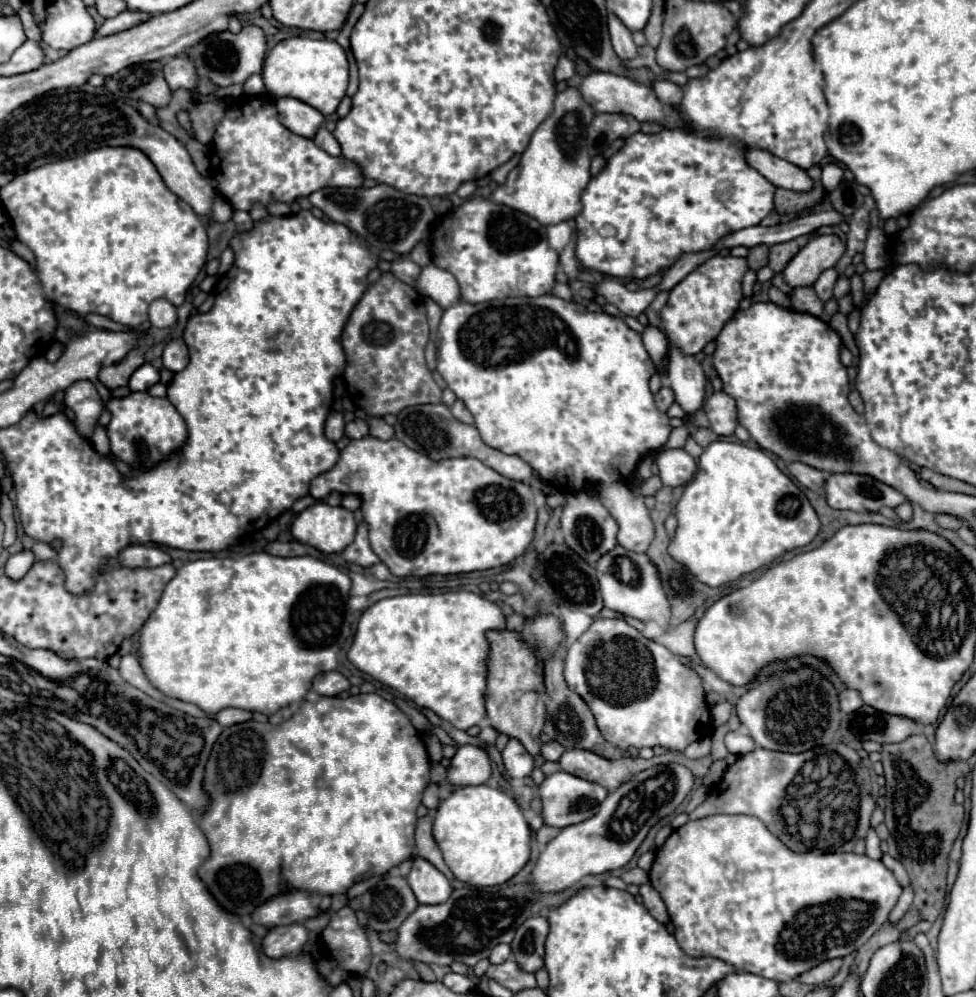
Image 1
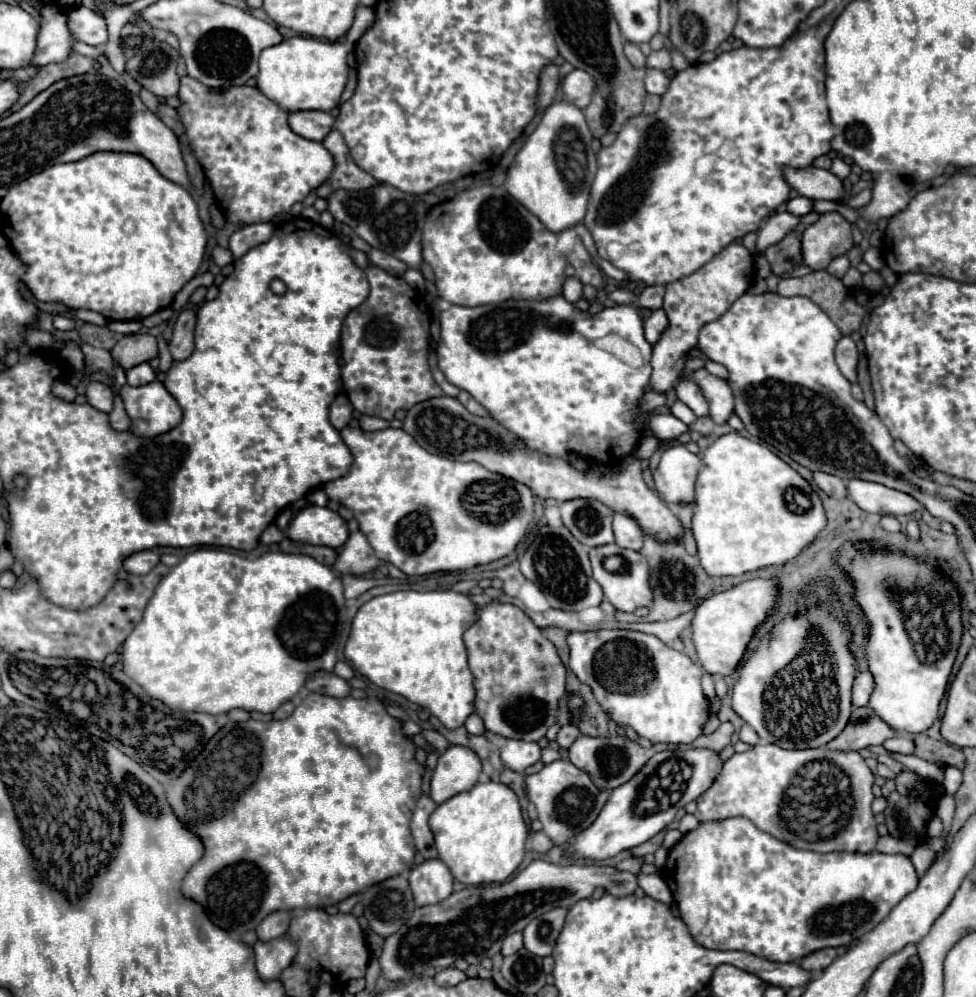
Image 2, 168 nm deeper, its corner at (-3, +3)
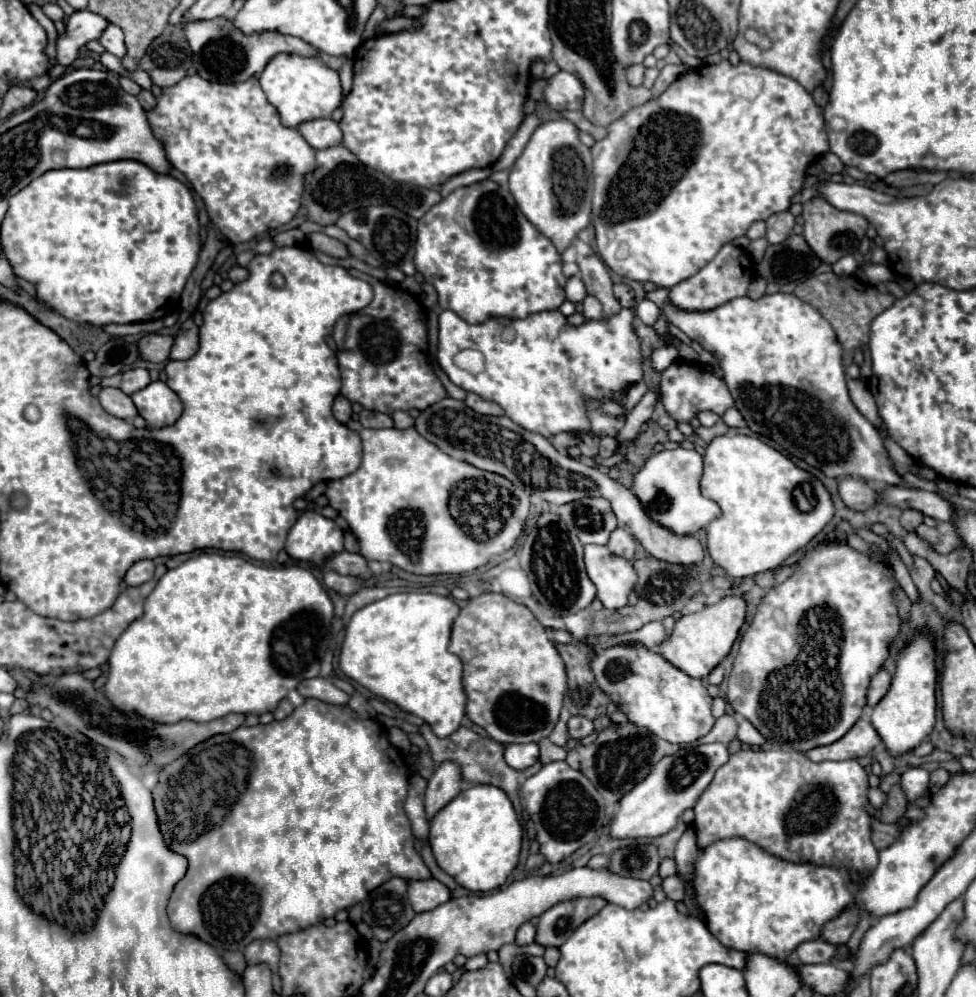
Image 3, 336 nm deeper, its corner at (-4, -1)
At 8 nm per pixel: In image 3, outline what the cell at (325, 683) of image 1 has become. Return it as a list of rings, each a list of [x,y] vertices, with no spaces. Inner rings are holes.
[[[321,676],[311,678],[309,682],[301,682],[301,686],[297,686],[297,690],[305,698],[317,698],[317,700],[327,702],[327,704],[347,704],[351,698],[347,692],[339,690],[327,678],[321,678]]]

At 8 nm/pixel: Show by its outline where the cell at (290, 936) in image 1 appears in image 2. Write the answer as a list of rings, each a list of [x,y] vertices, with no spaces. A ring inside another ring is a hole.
[[[286,936],[276,938],[272,942],[256,942],[254,944],[254,958],[256,970],[262,980],[278,980],[282,970],[290,966],[296,954],[296,944],[292,944]]]

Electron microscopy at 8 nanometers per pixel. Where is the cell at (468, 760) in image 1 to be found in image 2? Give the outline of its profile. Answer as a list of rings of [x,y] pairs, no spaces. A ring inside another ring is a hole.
[[[448,746],[448,750],[440,754],[434,768],[430,782],[430,798],[436,804],[442,804],[458,792],[470,790],[478,782],[480,772],[480,760],[472,750],[464,746]]]

